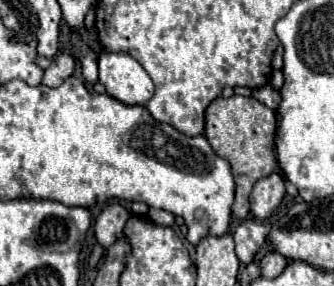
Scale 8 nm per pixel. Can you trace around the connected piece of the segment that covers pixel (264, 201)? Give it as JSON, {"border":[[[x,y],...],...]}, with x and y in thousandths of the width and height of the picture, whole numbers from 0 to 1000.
{"border":[[[817,605],[793,626],[775,626],[757,647],[757,668],[746,689],[751,745],[769,766],[799,766],[835,724],[847,689],[853,689],[853,640],[847,640],[847,619],[835,605]]]}

